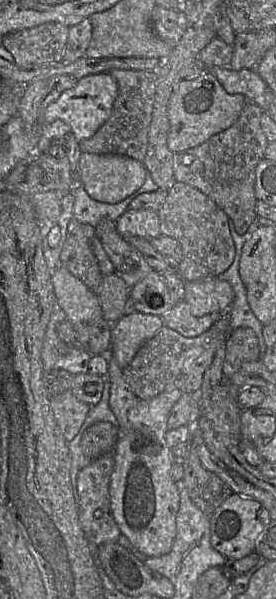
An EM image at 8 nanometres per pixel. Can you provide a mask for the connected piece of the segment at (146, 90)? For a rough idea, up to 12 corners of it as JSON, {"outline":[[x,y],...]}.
{"outline":[[113,69],[118,95],[82,153],[143,161],[157,70]]}

